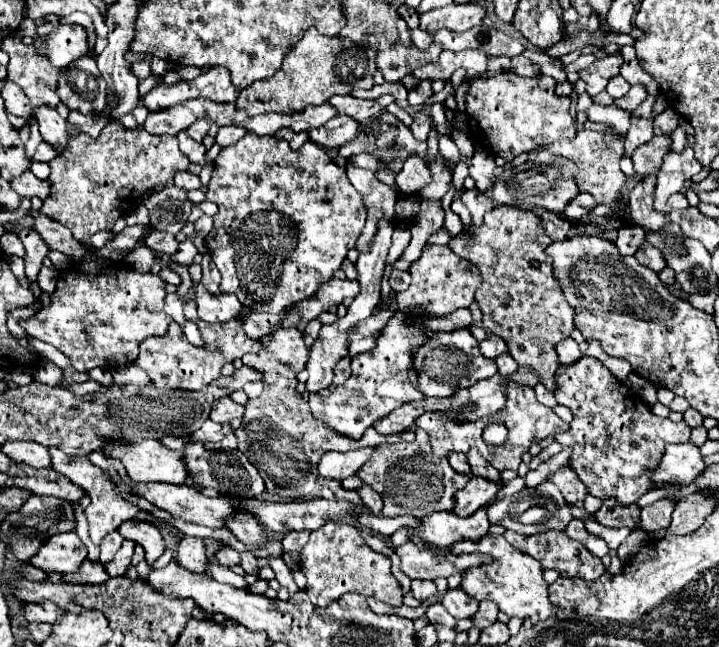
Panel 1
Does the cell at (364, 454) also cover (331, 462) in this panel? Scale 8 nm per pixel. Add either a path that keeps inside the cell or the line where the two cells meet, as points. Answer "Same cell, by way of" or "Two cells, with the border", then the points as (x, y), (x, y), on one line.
Same cell, by way of (347, 463)

